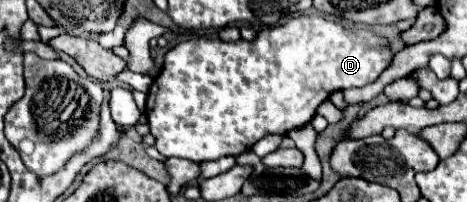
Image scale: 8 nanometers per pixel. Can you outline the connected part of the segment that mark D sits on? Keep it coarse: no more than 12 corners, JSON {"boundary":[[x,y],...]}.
{"boundary":[[318,16],[164,54],[148,124],[166,158],[248,152],[388,68]]}

